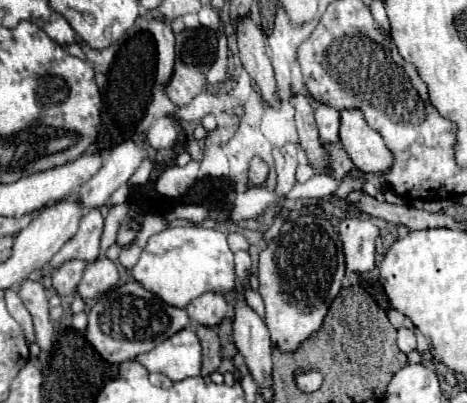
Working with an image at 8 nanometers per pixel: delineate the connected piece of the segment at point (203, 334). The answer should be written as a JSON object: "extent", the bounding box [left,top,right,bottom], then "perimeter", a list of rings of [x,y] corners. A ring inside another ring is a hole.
{"extent":[196,325,220,377],"perimeter":[[[196,325],[196,335],[202,341],[202,377],[208,377],[220,367],[220,341],[210,327]]]}

